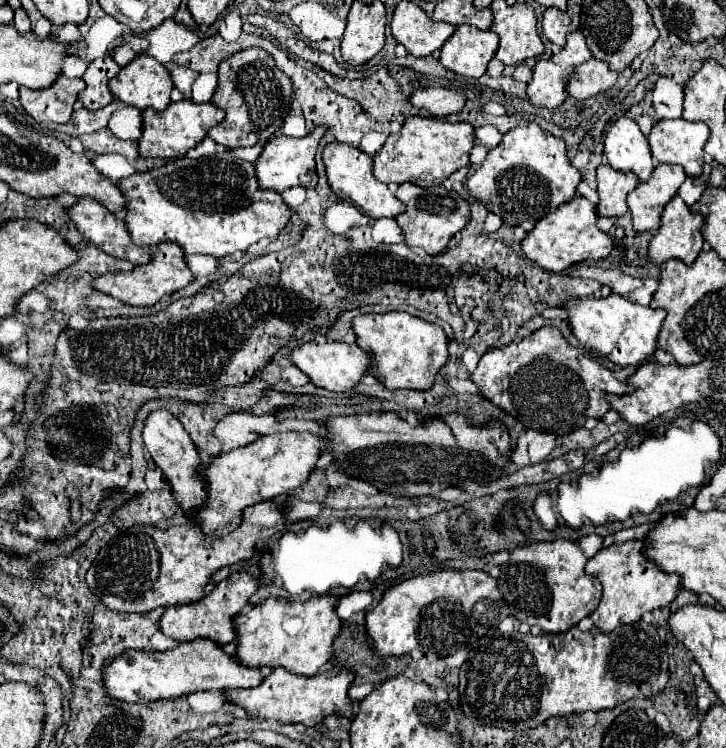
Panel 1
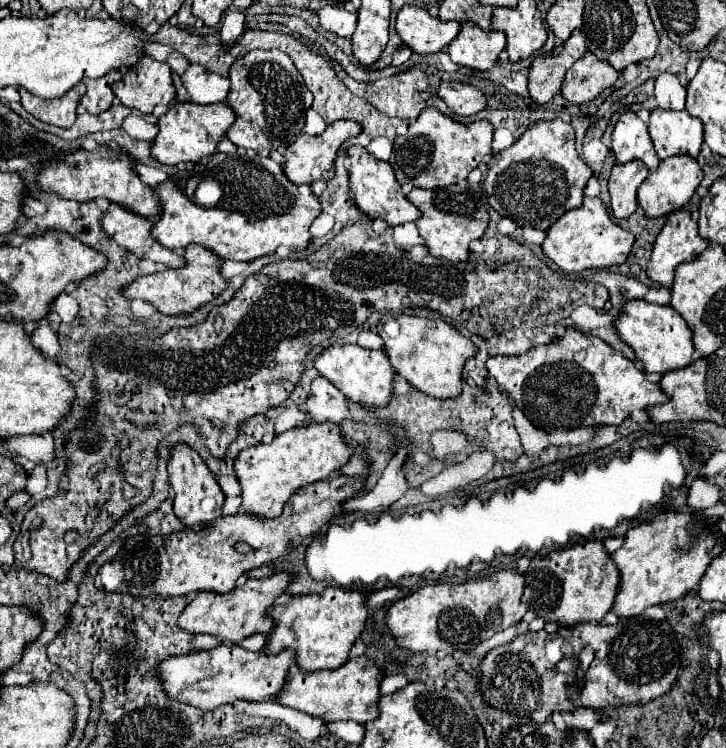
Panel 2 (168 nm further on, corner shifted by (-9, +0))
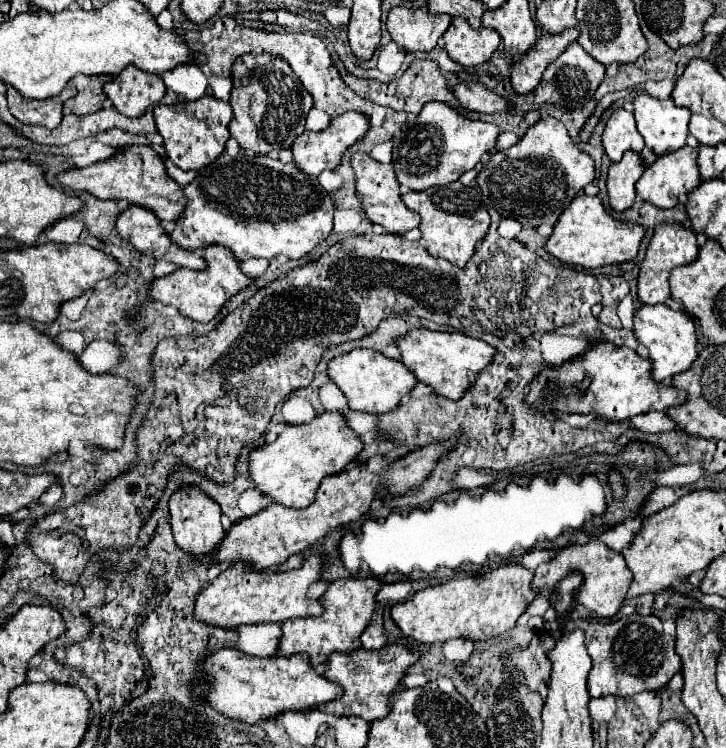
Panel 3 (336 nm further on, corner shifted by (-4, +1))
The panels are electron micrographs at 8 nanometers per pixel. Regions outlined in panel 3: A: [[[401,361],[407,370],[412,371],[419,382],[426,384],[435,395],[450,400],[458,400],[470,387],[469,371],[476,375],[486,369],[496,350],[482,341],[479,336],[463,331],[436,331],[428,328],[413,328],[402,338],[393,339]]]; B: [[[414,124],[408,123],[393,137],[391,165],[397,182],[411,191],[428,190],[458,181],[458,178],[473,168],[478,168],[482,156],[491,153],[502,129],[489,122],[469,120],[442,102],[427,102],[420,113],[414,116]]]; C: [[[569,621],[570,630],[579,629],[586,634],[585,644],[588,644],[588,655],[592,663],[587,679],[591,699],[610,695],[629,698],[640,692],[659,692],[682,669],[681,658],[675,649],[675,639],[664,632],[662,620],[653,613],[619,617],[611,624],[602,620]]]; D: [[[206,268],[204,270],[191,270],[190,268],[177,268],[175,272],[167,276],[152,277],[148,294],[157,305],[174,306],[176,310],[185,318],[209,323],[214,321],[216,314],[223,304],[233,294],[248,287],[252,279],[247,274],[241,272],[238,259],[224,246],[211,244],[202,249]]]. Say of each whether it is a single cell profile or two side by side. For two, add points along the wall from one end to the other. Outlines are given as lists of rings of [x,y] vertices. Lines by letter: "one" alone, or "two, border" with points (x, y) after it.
A: one
B: one
C: one
D: one

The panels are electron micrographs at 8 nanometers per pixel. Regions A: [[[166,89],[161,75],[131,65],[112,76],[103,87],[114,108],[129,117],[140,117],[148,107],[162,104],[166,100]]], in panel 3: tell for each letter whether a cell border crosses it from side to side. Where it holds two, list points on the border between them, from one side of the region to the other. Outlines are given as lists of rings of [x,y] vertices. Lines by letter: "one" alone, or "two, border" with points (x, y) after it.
A: one

